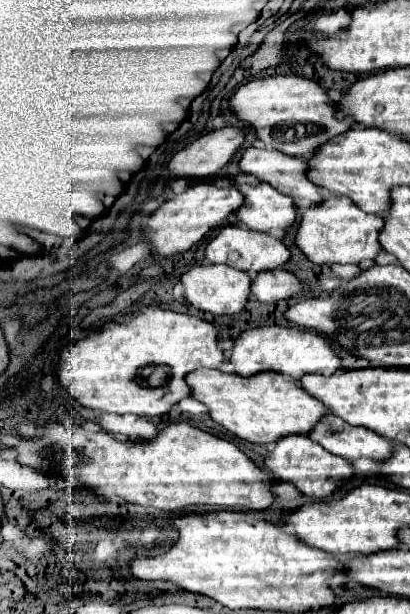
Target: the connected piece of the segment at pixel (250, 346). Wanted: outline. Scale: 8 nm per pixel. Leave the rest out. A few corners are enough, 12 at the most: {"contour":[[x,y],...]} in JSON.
{"contour":[[245,330],[229,358],[239,376],[331,376],[343,362],[315,330]]}

